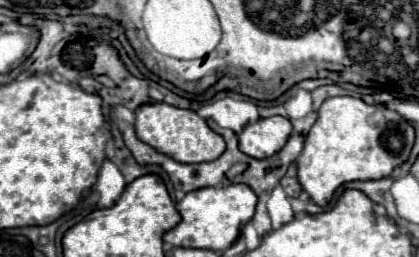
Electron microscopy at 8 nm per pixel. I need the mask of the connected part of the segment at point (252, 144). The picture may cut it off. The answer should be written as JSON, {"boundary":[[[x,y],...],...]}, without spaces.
{"boundary":[[[269,117],[269,119],[257,119],[255,123],[249,123],[241,135],[239,135],[239,147],[245,155],[253,159],[267,159],[269,155],[275,155],[281,151],[281,147],[287,143],[293,127],[291,121],[285,117]]]}

